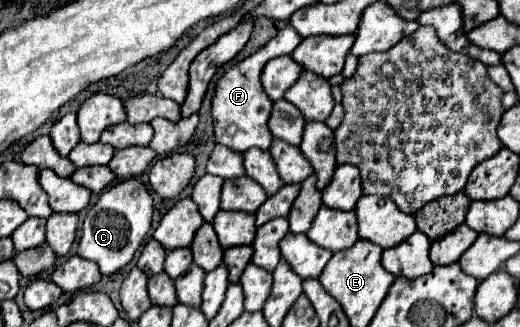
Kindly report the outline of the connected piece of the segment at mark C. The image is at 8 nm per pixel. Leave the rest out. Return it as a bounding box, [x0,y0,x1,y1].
[78,178,152,276]

